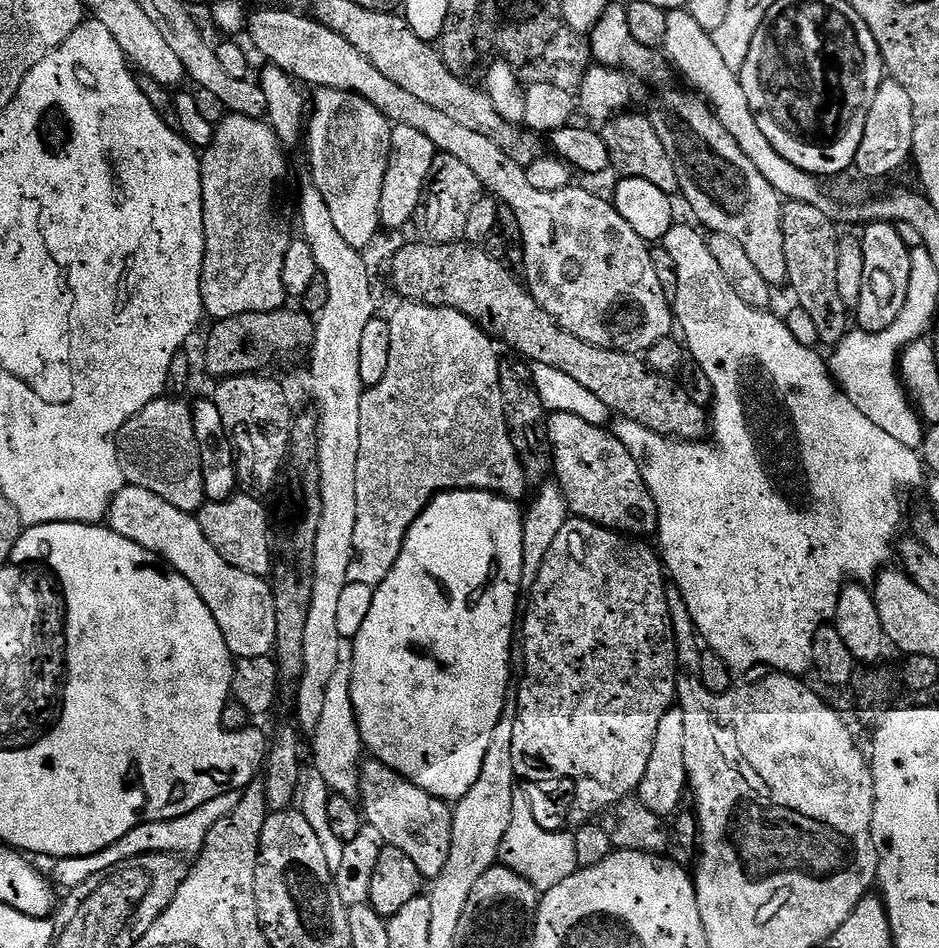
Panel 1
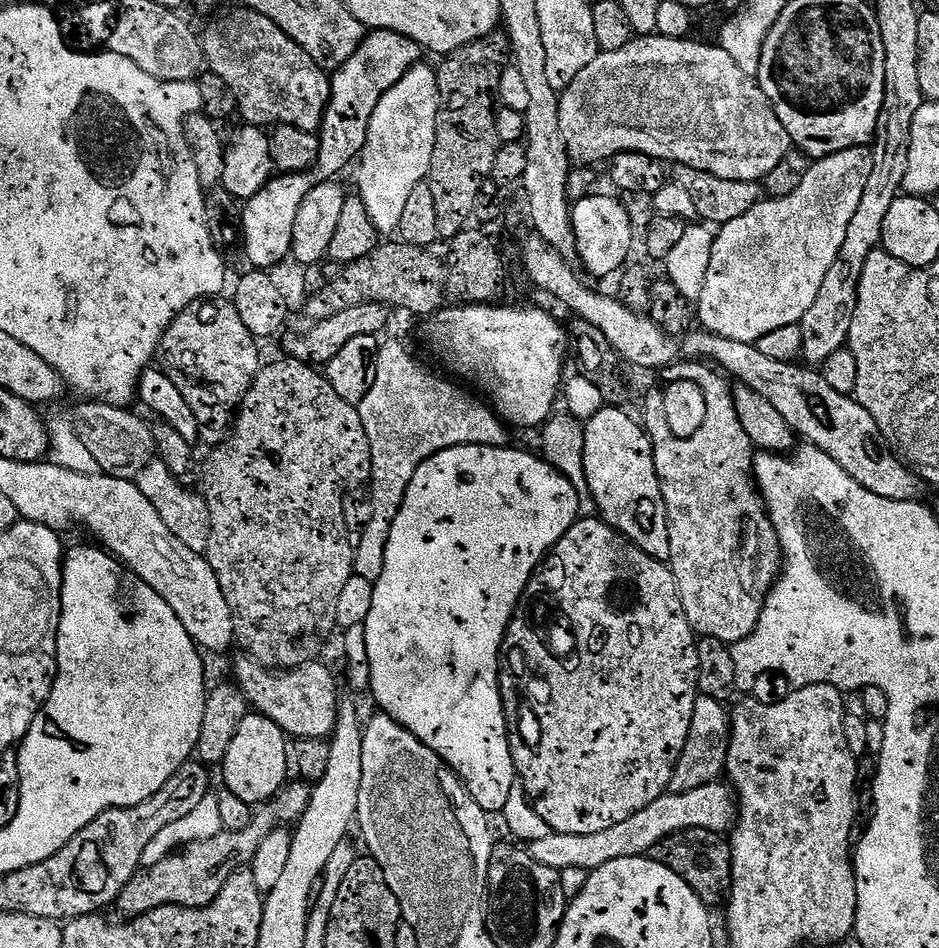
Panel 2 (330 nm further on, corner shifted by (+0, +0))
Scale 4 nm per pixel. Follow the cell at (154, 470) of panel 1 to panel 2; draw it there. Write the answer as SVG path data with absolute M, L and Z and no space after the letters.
M84 402L74 415L74 423L78 438L82 438L82 446L90 450L103 475L135 481L144 476L146 466L157 455L157 444L149 422L128 411L132 410L103 402Z

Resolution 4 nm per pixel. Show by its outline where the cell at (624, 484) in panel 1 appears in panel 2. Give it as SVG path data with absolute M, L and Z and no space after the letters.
M605 406L584 424L584 469L588 496L596 506L599 519L616 532L621 532L627 540L631 540L655 560L667 562L670 558L670 530L656 473L656 453L652 451L652 441L648 439L641 421L631 420L624 411L620 406Z

